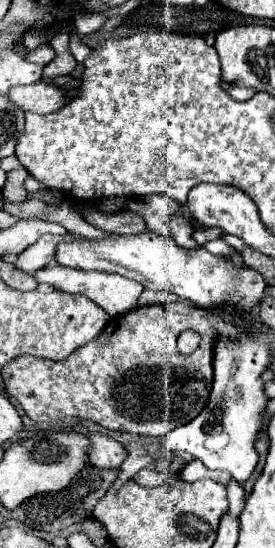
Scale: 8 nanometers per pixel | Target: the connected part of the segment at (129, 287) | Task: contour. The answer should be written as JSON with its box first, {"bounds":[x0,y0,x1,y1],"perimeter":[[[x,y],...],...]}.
{"bounds":[36,267,144,317],"perimeter":[[[46,267],[36,271],[36,281],[40,283],[50,283],[60,291],[68,291],[68,293],[80,293],[86,295],[90,301],[94,301],[98,307],[102,307],[110,317],[116,315],[124,315],[132,309],[138,307],[138,297],[144,291],[144,287],[138,281],[126,279],[122,275],[116,273],[108,273],[108,271],[82,271],[82,269],[72,269],[72,267]]]}

